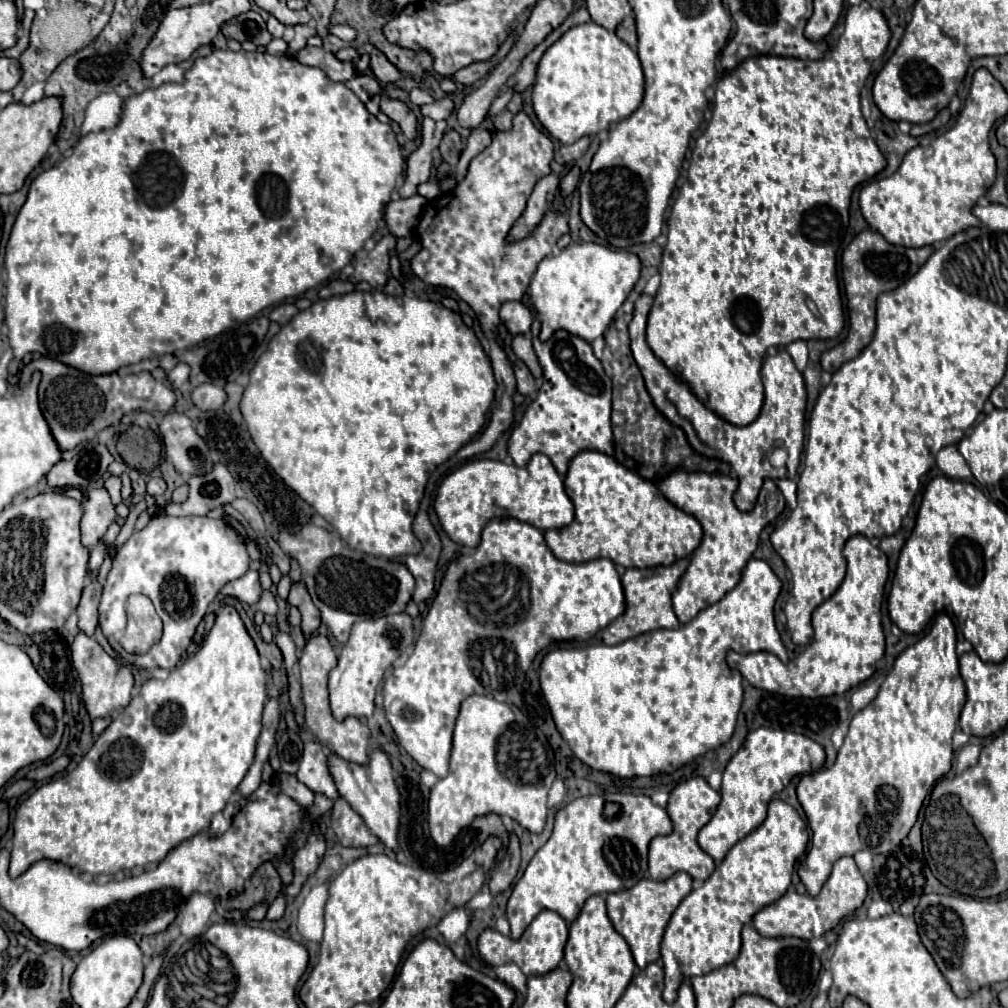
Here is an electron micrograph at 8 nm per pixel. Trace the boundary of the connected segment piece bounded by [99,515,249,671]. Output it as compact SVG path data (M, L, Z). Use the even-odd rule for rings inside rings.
M153 517L145 529L133 531L113 559L99 605L101 629L125 663L147 671L157 667L171 671L189 647L191 637L215 595L223 585L245 575L247 569L249 553L245 541L227 521L209 517ZM131 593L147 595L153 601L157 615L163 619L161 641L143 655L127 653L117 641L117 635L121 635L125 625L125 603Z

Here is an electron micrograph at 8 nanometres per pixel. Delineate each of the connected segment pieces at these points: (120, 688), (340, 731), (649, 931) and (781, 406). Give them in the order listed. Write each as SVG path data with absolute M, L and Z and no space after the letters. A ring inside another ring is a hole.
M77 633L71 645L71 657L73 657L73 667L77 669L79 679L83 683L83 699L91 719L107 717L131 701L131 691L135 683L131 669L119 665L119 661L113 659L93 637L87 637L85 633Z
M311 635L305 643L303 655L299 659L301 667L301 685L303 685L303 705L305 705L305 725L307 729L333 753L341 755L353 763L367 763L369 751L369 729L357 717L347 717L345 721L337 721L329 709L329 693L327 693L327 673L337 665L337 655L331 641L325 635Z
M675 873L667 881L651 881L643 879L635 887L619 893L607 895L607 915L615 927L615 931L629 943L631 953L639 969L645 969L649 963L659 959L659 945L663 939L663 929L675 911L675 905L687 897L693 889L693 879L687 873Z
M643 293L635 303L633 321L629 323L631 351L641 369L641 375L645 379L645 387L647 387L655 407L663 413L663 417L685 431L685 437L695 453L709 457L709 459L725 461L733 467L733 471L737 473L737 479L739 479L739 489L735 493L735 505L739 511L751 511L755 507L759 489L767 477L779 479L779 477L795 477L797 475L797 469L801 463L803 427L805 427L805 401L807 401L805 379L785 349L779 349L777 355L767 355L763 361L763 369L761 369L765 396L761 415L745 427L731 425L731 423L723 421L721 417L717 417L713 411L709 411L691 393L691 389L687 385L677 383L673 373L653 355L653 351L649 349L647 339L645 339L647 317L649 317L651 305L653 305L653 297ZM775 447L783 447L789 453L785 469L775 469L769 465L769 453Z

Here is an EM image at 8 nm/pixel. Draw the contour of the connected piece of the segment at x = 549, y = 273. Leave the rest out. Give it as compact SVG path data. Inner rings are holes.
M571 243L563 251L545 257L533 275L529 295L541 319L541 341L565 329L571 335L593 343L613 321L617 309L633 291L639 279L639 257L629 251L611 251L597 243Z

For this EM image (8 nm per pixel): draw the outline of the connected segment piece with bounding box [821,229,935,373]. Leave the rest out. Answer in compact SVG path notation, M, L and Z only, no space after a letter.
M861 231L849 247L841 255L841 273L843 273L843 283L845 283L845 295L847 295L847 311L849 311L849 333L847 339L833 347L831 351L823 353L821 357L821 367L823 371L835 373L833 369L839 369L841 363L855 359L873 339L875 333L875 301L881 293L893 291L903 281L909 281L931 257L935 249L933 247L919 247L919 249L907 249L907 247L897 247L891 245L883 239L881 233L875 231Z

